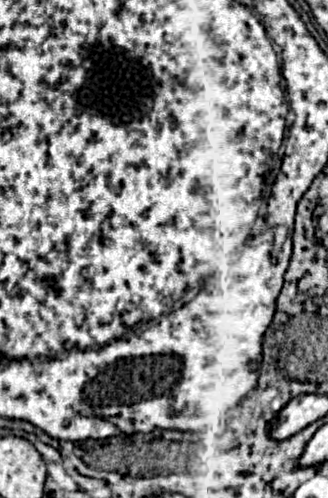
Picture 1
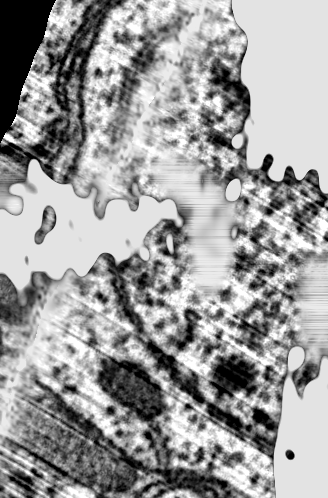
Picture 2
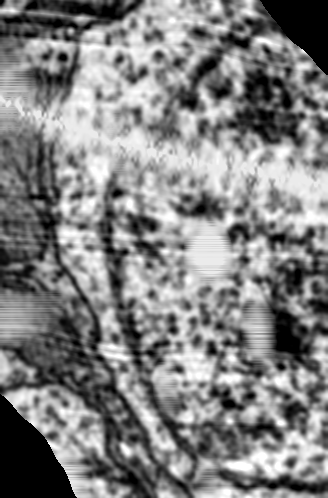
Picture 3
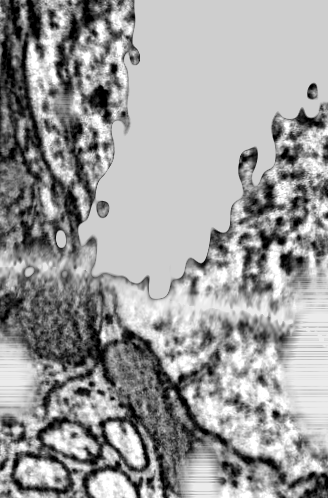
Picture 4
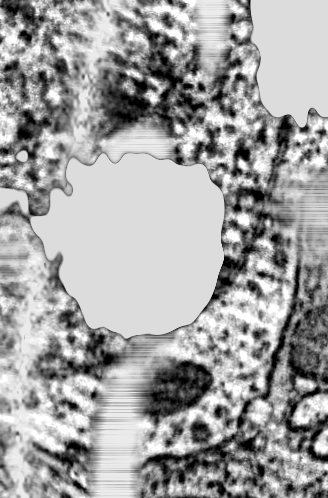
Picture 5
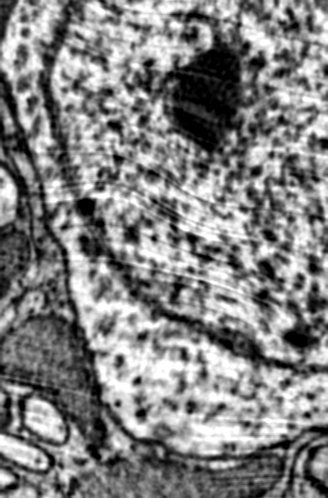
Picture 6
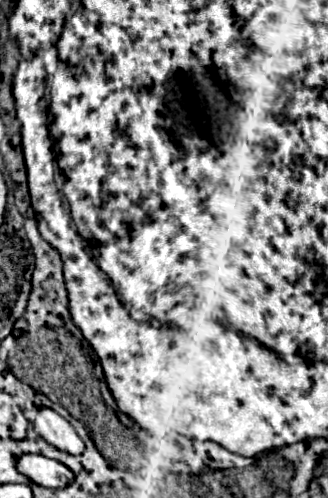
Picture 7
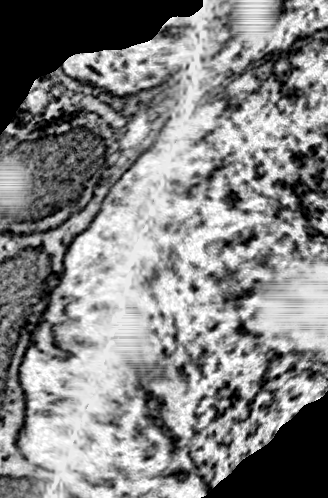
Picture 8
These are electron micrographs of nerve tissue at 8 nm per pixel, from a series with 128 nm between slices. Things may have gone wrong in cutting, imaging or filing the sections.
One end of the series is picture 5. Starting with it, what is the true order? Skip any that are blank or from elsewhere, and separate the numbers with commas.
5, 1, 2, 6, 7, 3, 8, 4

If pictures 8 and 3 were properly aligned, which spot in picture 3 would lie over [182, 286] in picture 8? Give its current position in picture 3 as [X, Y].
[186, 215]

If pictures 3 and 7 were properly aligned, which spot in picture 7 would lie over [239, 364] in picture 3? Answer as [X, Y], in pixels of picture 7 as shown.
[143, 111]

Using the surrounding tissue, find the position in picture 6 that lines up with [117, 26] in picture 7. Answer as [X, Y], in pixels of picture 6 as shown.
[133, 30]

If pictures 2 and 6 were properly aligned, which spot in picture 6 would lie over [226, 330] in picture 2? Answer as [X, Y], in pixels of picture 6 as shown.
[261, 299]

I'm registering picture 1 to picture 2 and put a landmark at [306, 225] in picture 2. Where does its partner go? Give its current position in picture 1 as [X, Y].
[52, 151]

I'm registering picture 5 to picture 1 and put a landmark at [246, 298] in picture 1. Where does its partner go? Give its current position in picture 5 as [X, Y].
[252, 299]

